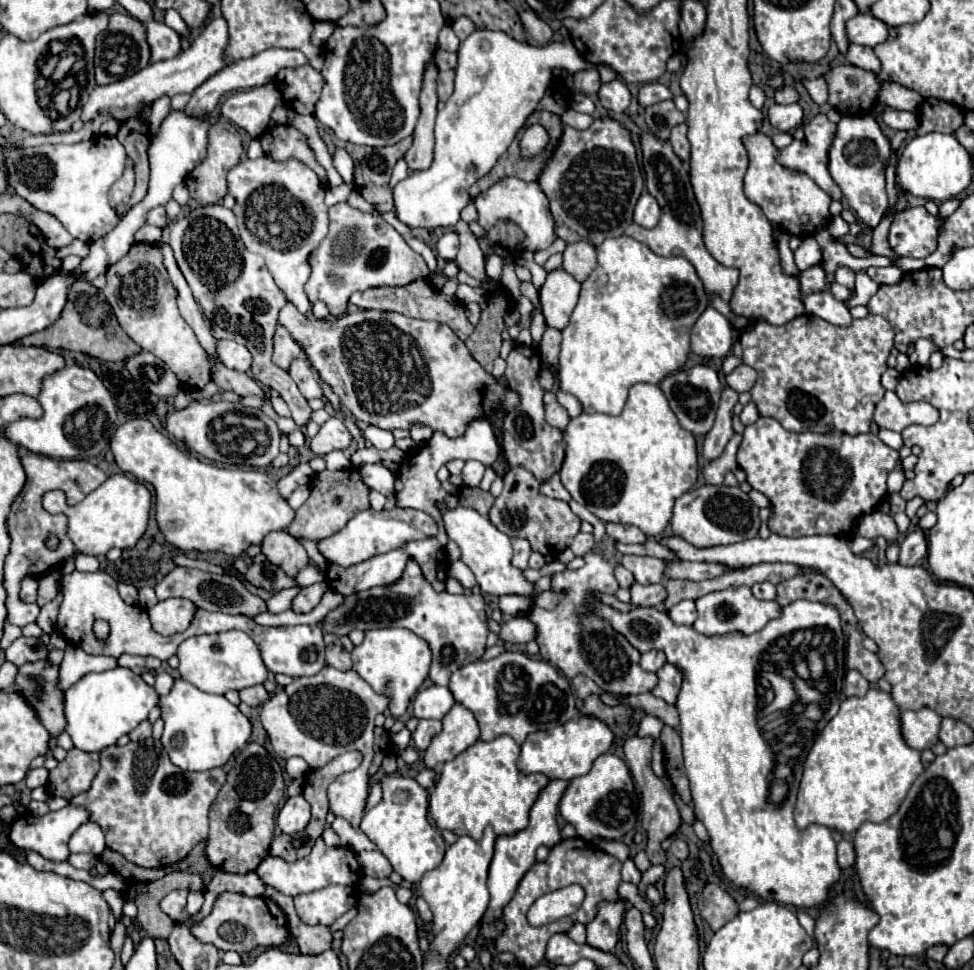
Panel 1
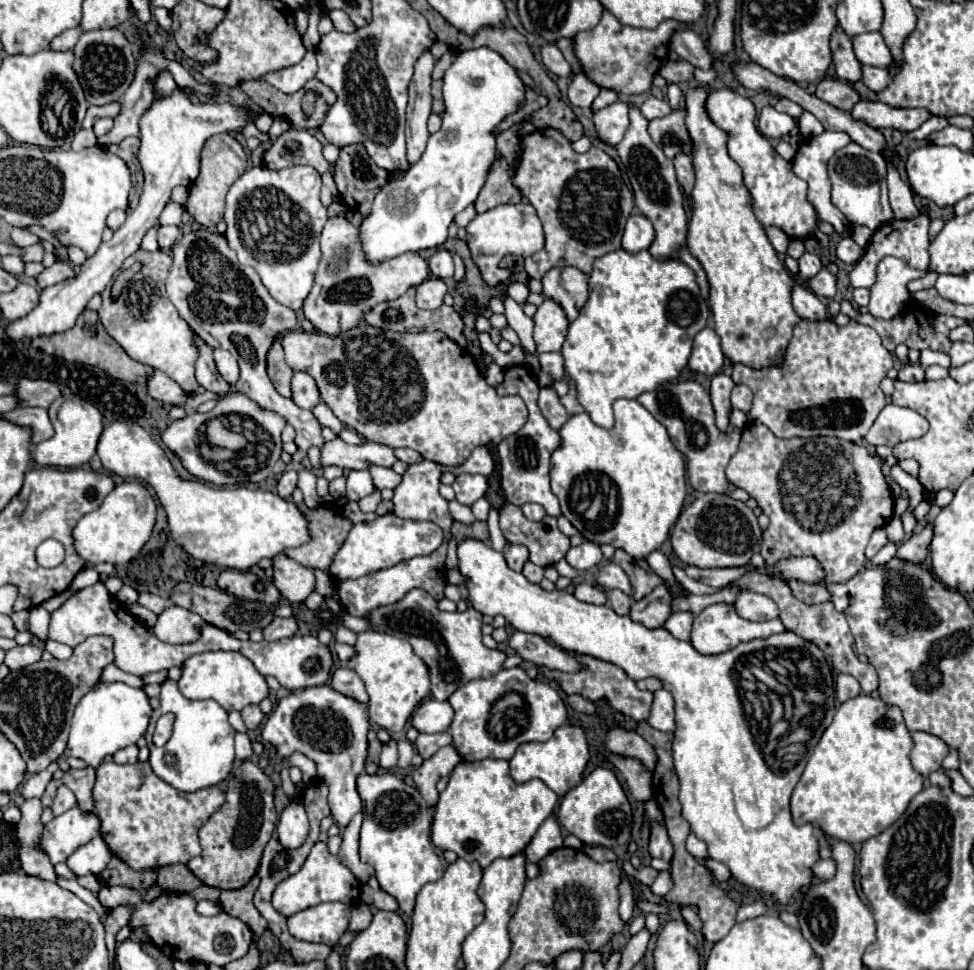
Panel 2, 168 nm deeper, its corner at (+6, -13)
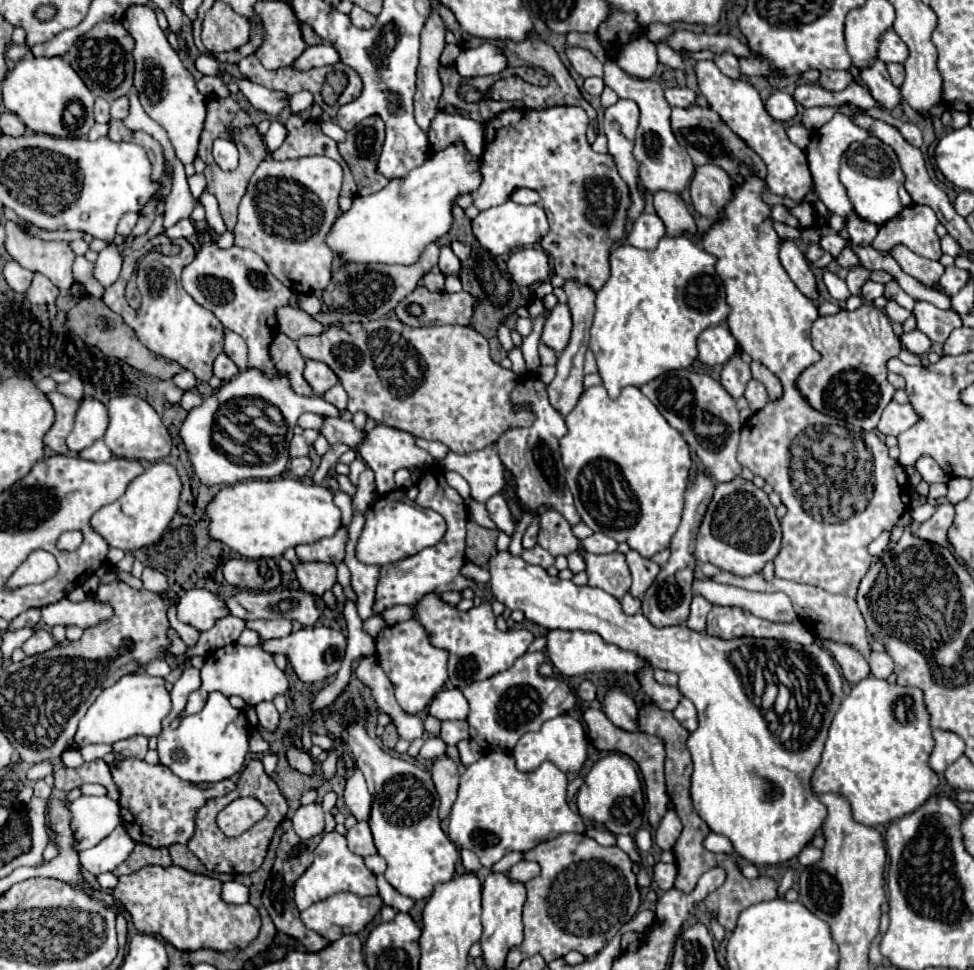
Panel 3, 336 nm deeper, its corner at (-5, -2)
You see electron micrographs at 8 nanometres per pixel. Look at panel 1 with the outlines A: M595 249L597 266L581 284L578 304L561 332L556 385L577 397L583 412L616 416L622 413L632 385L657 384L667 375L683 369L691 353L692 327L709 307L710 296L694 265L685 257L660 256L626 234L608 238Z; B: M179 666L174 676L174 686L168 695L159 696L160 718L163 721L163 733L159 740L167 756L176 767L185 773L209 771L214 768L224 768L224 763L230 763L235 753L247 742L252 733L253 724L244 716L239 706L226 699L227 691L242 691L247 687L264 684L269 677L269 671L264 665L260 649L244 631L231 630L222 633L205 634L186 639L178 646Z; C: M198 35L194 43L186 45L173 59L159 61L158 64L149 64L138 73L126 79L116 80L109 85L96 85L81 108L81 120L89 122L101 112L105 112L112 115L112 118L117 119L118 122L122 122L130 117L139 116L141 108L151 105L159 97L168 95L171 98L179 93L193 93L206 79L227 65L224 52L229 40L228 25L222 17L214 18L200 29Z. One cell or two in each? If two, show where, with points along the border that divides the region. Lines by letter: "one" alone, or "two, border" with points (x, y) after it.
A: one
B: two, border (177, 675), (204, 691), (224, 695)
C: one

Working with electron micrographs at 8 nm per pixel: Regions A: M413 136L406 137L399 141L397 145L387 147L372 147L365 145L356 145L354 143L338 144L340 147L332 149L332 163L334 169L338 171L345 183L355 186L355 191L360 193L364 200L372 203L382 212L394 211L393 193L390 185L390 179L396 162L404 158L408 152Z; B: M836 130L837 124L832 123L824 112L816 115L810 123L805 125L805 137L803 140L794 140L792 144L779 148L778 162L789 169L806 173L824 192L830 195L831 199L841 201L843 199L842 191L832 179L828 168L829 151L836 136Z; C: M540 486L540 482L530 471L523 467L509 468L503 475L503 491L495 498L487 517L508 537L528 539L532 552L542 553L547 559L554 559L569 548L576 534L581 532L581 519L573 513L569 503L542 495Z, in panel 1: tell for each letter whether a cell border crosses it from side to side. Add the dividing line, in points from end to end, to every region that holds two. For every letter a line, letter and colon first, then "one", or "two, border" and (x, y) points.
A: two, border (344, 145), (343, 147), (353, 162), (354, 185)
B: one
C: one

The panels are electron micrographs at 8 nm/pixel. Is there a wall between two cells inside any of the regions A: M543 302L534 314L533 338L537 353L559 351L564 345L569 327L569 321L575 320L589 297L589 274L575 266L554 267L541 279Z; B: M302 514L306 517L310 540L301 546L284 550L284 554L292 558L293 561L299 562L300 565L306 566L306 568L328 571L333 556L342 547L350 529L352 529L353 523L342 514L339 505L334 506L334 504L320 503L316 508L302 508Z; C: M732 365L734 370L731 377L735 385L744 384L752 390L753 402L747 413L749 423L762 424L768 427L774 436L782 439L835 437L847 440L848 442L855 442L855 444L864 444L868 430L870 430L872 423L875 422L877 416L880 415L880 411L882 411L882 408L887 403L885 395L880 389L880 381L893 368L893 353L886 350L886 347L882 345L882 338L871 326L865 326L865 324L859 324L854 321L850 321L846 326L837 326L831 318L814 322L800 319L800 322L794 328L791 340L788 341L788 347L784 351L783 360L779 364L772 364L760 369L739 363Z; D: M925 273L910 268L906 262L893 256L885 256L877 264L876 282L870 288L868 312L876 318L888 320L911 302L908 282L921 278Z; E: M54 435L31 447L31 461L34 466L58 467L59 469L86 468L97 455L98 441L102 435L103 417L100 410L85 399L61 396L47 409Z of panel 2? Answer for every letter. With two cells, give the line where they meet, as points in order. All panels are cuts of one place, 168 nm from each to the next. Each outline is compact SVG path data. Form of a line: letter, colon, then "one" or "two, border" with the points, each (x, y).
A: two, border (544, 297), (551, 297), (561, 307), (569, 320)
B: one
C: one
D: one
E: one

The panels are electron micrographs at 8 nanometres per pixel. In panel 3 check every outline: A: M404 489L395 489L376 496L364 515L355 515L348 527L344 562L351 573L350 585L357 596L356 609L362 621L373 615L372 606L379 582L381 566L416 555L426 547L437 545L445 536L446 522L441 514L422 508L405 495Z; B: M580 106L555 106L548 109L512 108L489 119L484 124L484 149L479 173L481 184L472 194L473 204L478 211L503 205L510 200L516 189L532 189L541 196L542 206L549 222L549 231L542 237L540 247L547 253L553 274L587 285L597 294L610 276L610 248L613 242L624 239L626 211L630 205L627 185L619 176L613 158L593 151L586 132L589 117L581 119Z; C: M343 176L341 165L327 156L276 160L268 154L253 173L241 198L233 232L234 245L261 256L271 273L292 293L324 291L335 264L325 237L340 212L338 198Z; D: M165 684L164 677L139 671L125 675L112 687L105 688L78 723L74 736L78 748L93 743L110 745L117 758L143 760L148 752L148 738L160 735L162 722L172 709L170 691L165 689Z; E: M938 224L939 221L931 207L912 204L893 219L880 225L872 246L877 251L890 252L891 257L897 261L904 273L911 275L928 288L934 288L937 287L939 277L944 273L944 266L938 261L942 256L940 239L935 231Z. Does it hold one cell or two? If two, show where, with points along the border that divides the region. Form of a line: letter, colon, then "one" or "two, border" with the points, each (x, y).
A: two, border (364, 515), (365, 521), (357, 537), (355, 555), (365, 563), (378, 564), (380, 566)
B: one
C: one
D: two, border (148, 737), (136, 734), (121, 739), (112, 746)
E: two, border (889, 251), (896, 244), (903, 244), (916, 254), (937, 260)

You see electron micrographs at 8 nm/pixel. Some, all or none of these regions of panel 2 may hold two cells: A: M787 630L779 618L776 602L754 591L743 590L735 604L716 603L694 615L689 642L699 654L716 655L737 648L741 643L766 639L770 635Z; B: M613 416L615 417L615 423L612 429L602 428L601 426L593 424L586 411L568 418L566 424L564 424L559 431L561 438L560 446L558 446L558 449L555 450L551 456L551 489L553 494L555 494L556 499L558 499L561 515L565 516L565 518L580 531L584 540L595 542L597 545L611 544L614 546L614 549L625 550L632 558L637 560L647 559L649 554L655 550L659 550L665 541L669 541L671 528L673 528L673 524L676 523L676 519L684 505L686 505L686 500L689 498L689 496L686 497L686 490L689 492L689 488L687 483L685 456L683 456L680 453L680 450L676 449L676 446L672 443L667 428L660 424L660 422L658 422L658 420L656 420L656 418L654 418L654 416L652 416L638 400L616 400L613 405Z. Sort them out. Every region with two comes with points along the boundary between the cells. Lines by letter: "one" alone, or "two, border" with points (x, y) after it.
A: two, border (732, 605), (735, 607), (735, 611), (746, 619), (758, 621), (778, 617)
B: one

